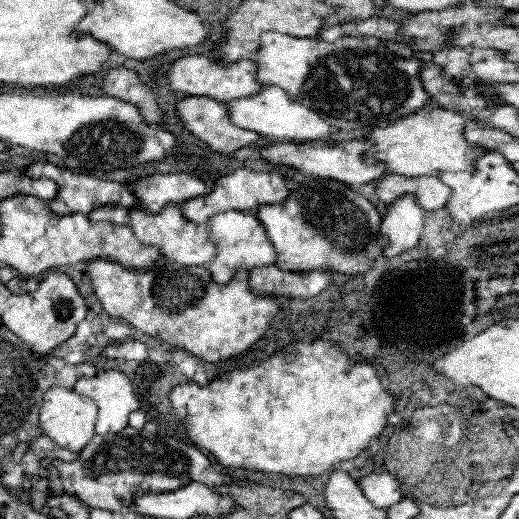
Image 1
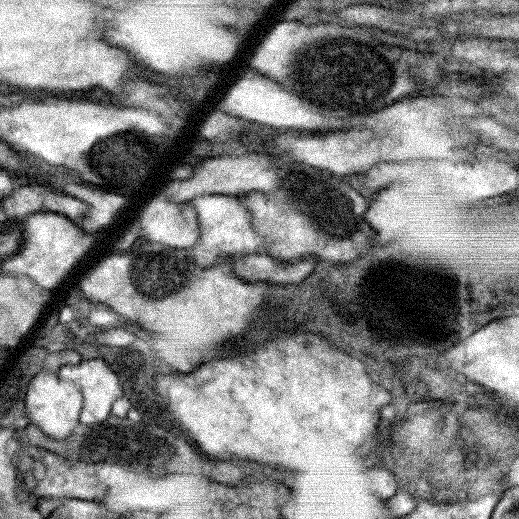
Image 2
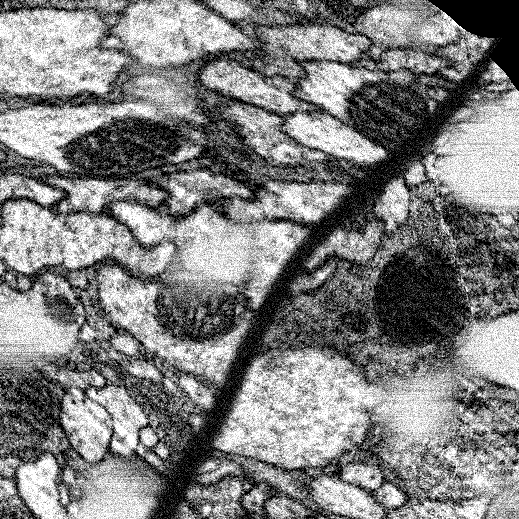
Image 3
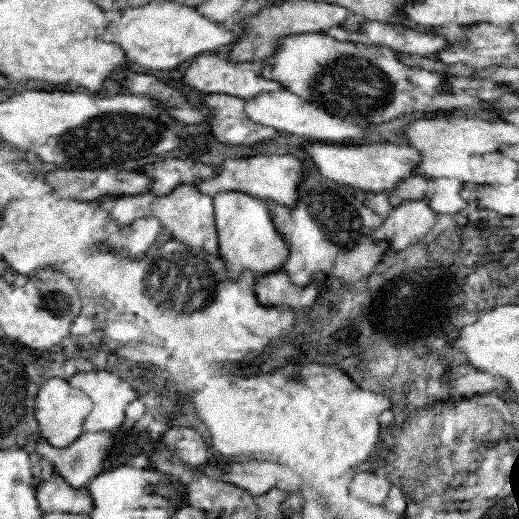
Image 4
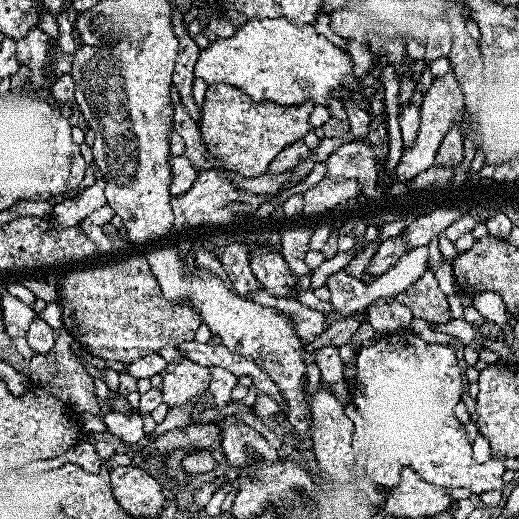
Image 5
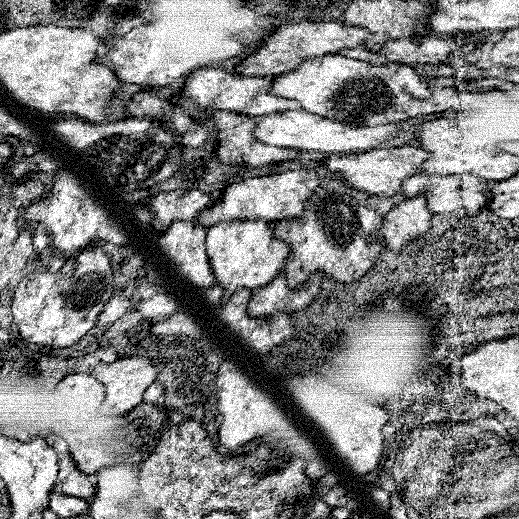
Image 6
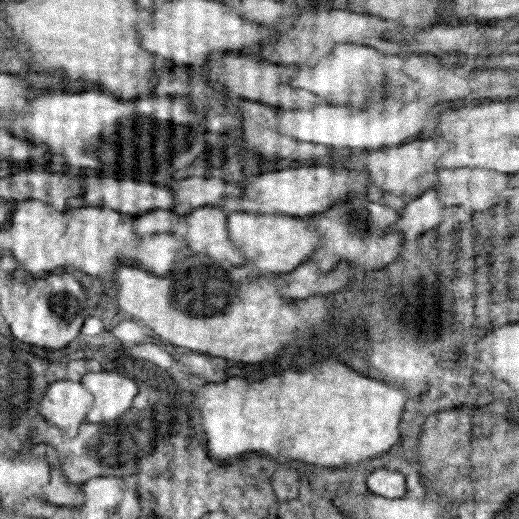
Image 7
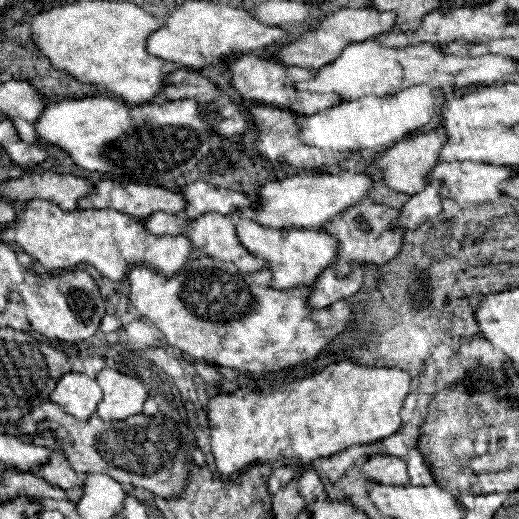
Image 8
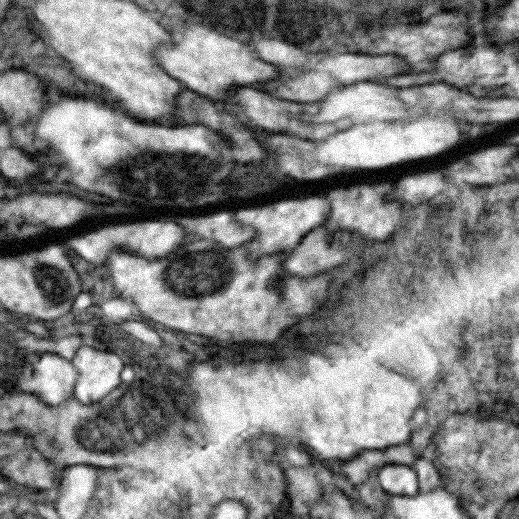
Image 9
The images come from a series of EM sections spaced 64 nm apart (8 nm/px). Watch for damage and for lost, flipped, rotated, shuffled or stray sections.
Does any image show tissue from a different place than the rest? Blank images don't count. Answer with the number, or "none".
5

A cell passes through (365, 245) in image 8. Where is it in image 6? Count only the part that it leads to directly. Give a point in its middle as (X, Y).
(333, 233)

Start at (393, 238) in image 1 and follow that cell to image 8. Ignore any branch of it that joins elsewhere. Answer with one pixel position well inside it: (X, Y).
(424, 206)

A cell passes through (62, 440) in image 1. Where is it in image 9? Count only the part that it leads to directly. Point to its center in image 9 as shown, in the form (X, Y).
(53, 379)

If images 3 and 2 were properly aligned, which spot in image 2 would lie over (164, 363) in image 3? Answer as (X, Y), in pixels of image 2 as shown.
(142, 327)

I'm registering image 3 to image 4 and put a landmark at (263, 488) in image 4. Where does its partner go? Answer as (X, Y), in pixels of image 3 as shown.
(214, 478)

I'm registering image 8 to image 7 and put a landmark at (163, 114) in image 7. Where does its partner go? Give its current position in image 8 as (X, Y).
(165, 118)

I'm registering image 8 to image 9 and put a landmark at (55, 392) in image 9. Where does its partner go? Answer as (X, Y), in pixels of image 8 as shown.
(77, 405)

